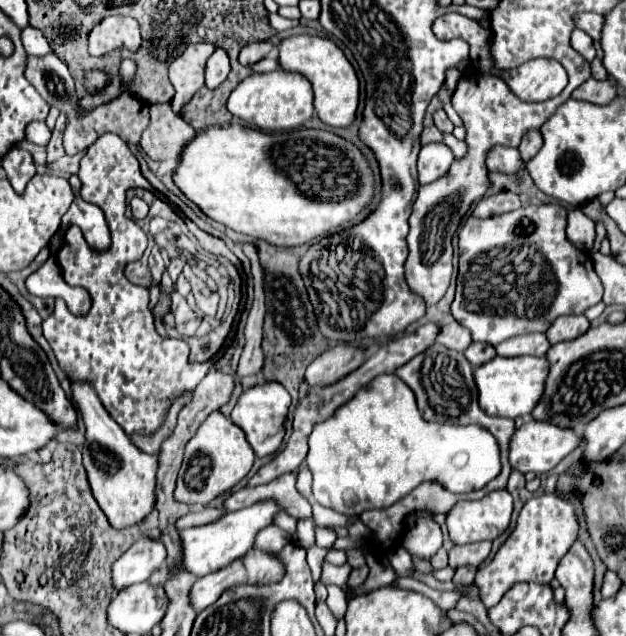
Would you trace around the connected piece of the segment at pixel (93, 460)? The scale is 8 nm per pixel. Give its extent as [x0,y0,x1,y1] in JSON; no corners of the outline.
[71,380,159,530]

